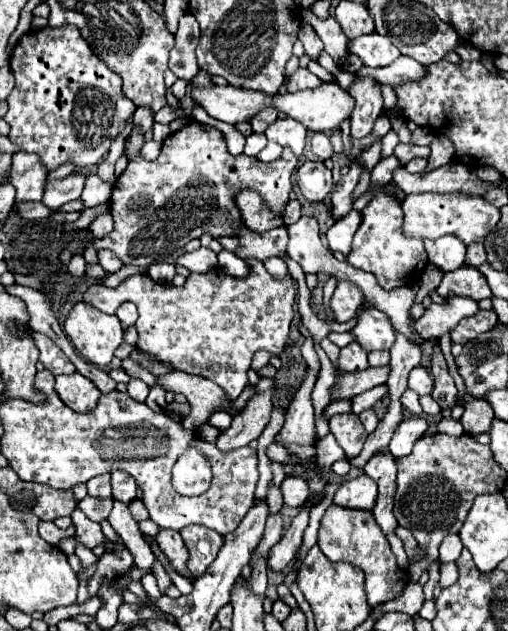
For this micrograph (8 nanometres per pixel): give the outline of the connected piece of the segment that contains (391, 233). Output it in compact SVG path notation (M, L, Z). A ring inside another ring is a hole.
M375 189L373 195L373 201L363 209L363 223L355 233L353 249L347 261L355 269L373 273L377 277L377 283L385 291L391 291L393 287L409 285L409 281L415 281L421 275L421 271L427 265L427 253L423 249L421 239L403 237L403 209L399 201L383 189Z

